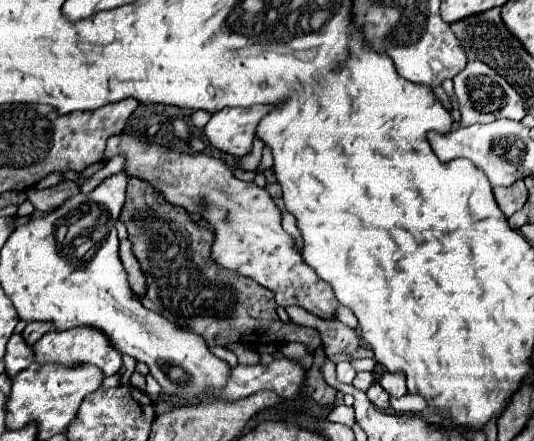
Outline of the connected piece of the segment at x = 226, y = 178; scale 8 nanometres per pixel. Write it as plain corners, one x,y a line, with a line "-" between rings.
127,133
109,137
103,161
109,161
115,155
125,155
123,173
127,177
147,181
165,197
165,201
183,207
189,213
201,215
211,225
215,235
211,259
217,265
251,277
259,285
271,289
277,305
281,307
299,305
325,321
335,319
339,303
335,301
331,285
321,281
309,265
303,265
293,237
281,227
281,211
265,189
255,183
235,179
231,169
219,159
179,153
155,143
143,143
135,135

